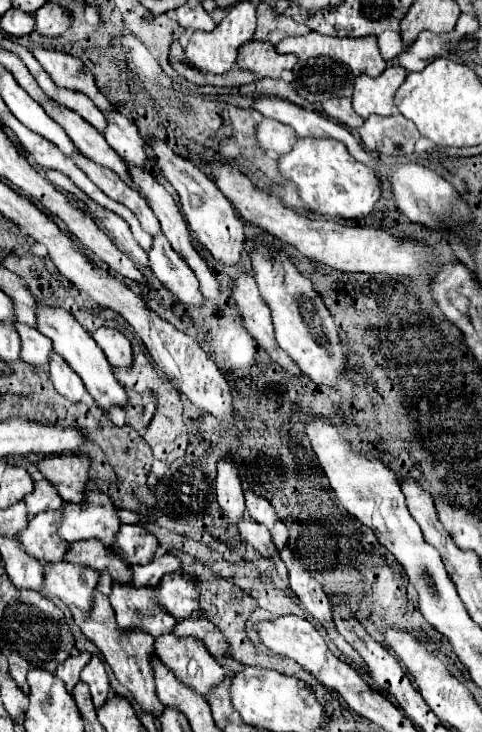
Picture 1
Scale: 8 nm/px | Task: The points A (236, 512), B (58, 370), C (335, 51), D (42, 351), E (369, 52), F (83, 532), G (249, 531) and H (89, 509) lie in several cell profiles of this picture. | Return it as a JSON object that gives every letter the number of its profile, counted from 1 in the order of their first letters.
{"A":1,"B":2,"C":3,"D":4,"E":3,"F":5,"G":6,"H":5}

